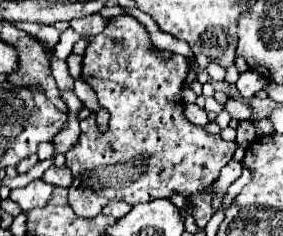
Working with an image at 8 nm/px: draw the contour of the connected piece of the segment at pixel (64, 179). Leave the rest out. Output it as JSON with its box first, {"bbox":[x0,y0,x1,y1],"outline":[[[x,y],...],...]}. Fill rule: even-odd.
{"bbox":[43,166,71,186],"outline":[[[51,166],[47,168],[47,172],[43,174],[43,180],[53,184],[53,186],[71,186],[71,170],[67,170],[65,166],[57,168],[57,166]]]}

